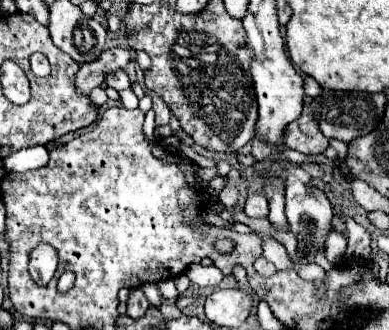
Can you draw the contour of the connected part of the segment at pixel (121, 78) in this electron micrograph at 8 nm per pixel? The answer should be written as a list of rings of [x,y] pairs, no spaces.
[[[111,71],[111,75],[107,75],[105,79],[105,85],[107,87],[113,87],[117,91],[123,91],[123,89],[129,89],[131,83],[129,83],[129,77],[125,71]]]

